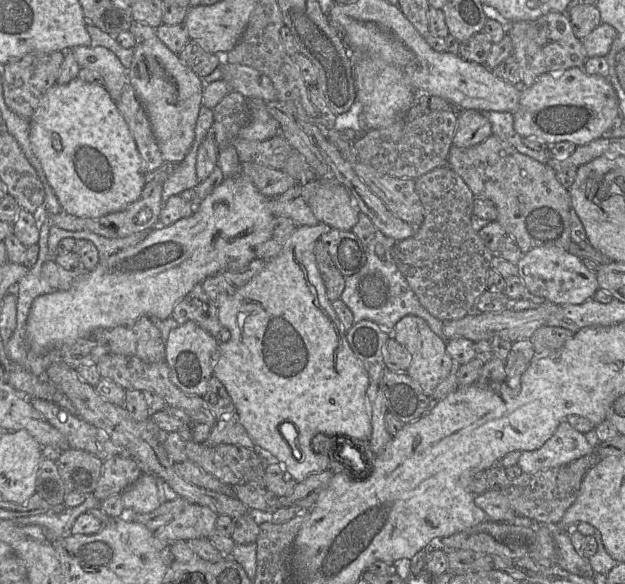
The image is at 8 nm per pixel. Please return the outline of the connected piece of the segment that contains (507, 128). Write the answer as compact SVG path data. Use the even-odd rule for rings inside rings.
M481 111L491 123L492 135L509 143L518 152L524 154L542 164L547 164L551 155L549 151L535 151L523 143L523 138L514 130L513 113L498 111Z

